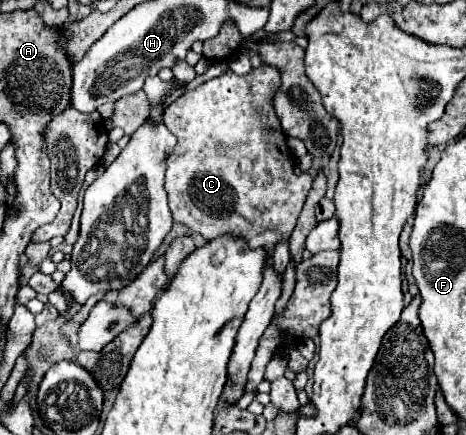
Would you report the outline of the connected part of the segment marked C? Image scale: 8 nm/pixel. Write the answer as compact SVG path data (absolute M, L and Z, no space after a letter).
M261 61L261 65L253 67L247 75L227 71L213 77L197 89L185 91L183 97L165 109L163 123L177 137L177 145L167 159L165 173L165 191L169 195L169 207L175 221L187 225L193 233L199 233L205 239L225 233L241 235L247 239L251 249L265 247L269 255L277 241L291 235L313 177L295 173L295 157L273 109L273 97L279 85L279 69Z

